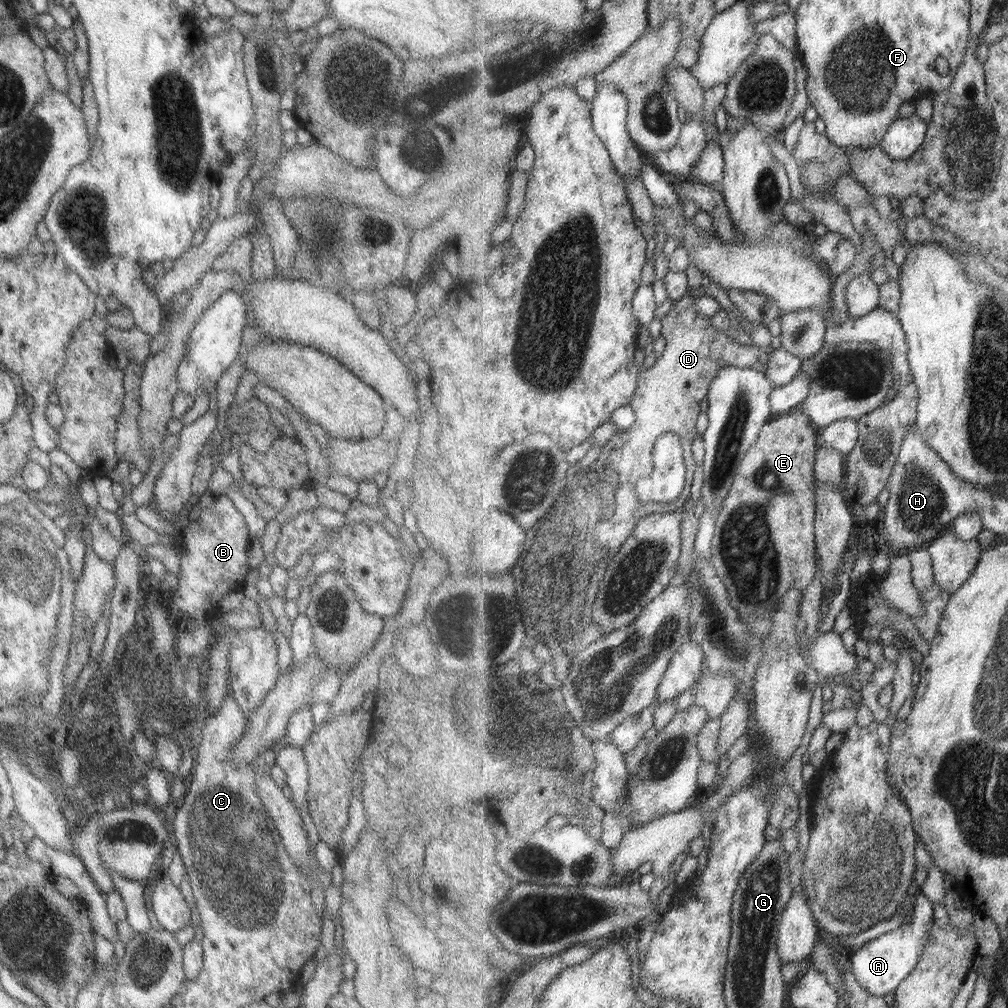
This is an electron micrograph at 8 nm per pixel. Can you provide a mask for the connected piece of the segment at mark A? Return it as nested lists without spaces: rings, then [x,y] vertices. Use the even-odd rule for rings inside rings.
[[[919,893],[914,907],[914,921],[879,935],[865,943],[850,958],[850,966],[858,981],[873,995],[884,996],[895,992],[897,987],[915,970],[923,949],[930,941],[929,929],[934,925],[933,902]]]

